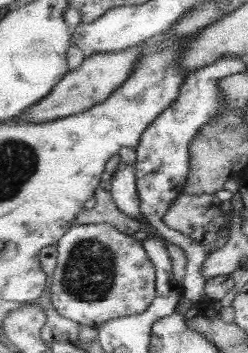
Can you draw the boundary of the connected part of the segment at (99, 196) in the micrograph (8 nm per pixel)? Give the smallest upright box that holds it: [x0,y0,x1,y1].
[74,173,140,236]

